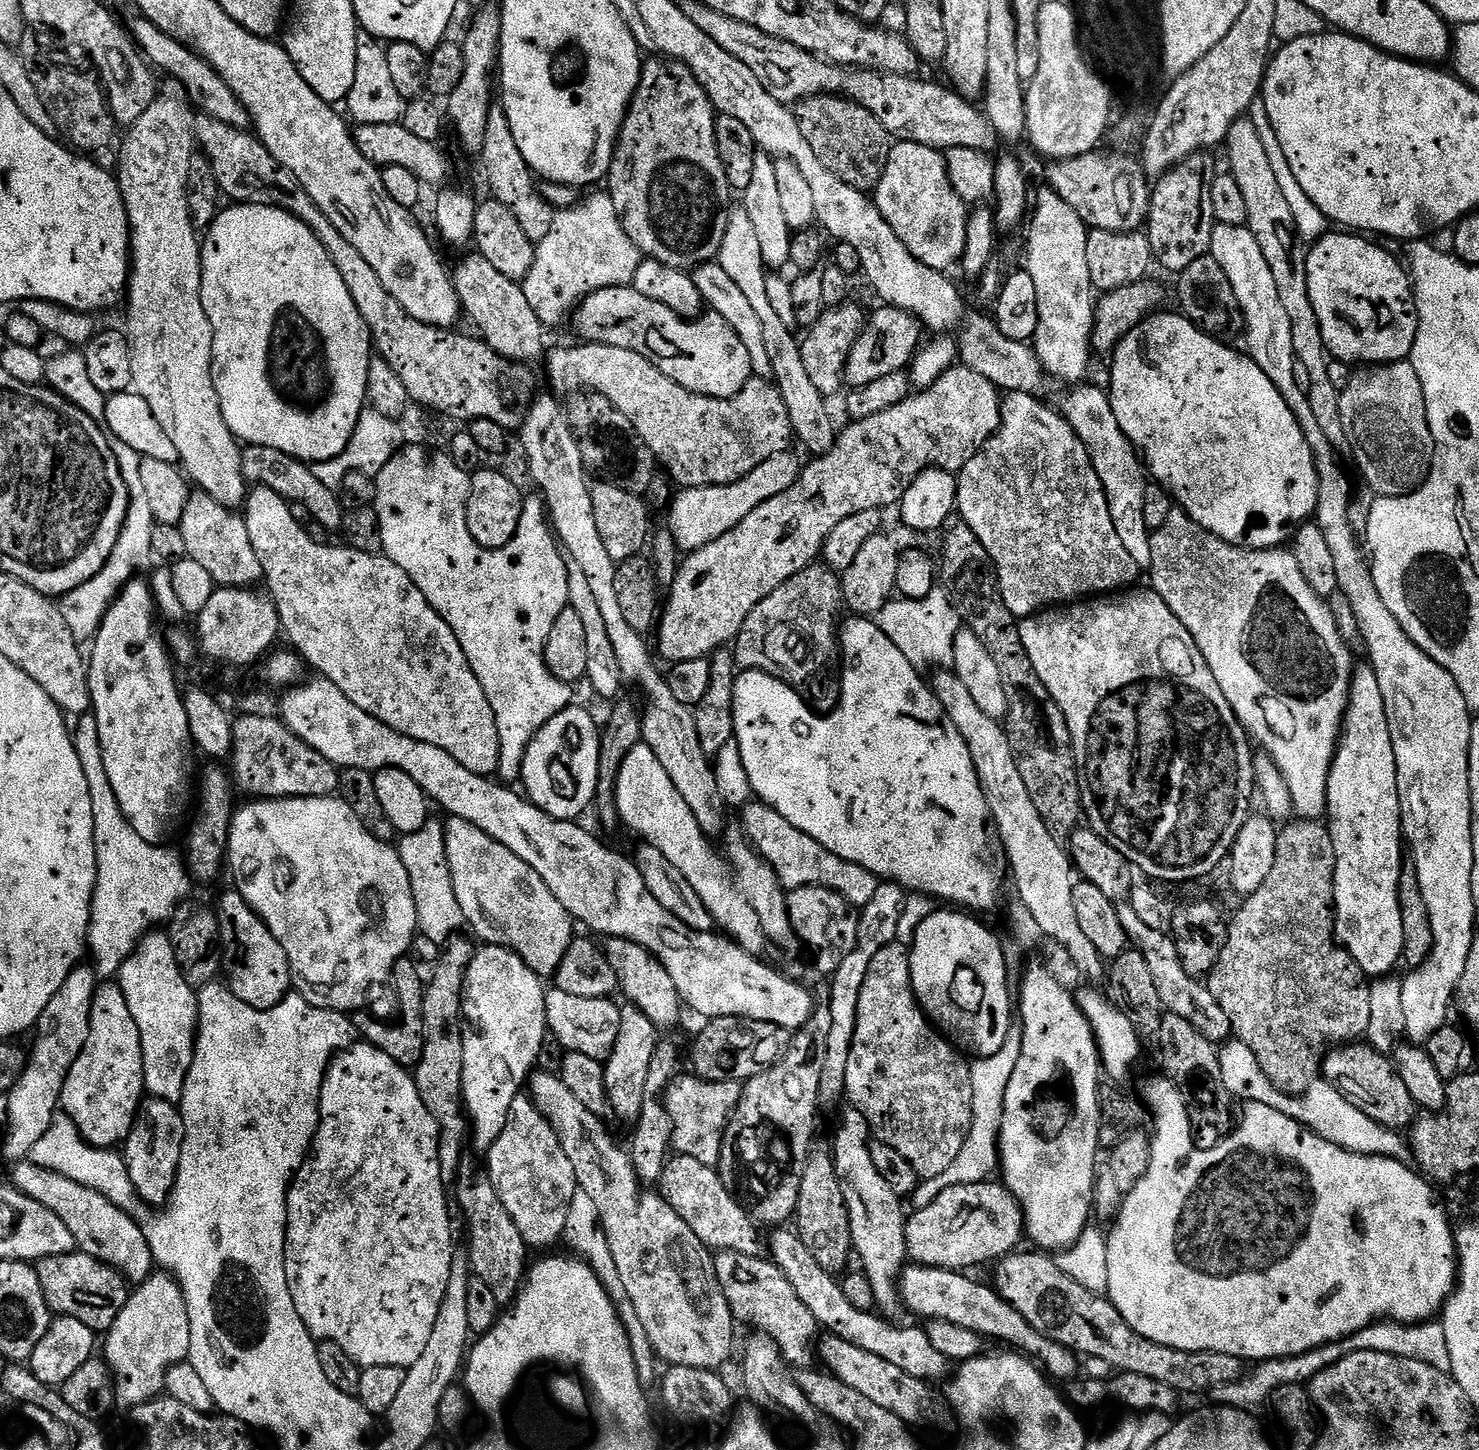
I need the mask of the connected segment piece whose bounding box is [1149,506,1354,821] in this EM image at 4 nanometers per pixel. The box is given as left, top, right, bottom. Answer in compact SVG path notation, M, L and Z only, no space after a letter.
M1173 506L1166 523L1161 528L1155 529L1149 538L1151 557L1153 558L1150 575L1150 587L1153 592L1174 610L1178 622L1186 626L1188 636L1202 650L1202 658L1206 658L1206 666L1210 666L1210 674L1222 686L1222 694L1226 694L1226 702L1234 710L1234 714L1240 719L1240 725L1257 745L1261 744L1263 751L1272 757L1272 761L1282 770L1282 778L1286 778L1286 786L1290 786L1290 798L1294 802L1294 813L1301 820L1325 819L1328 810L1328 775L1332 759L1336 757L1336 744L1340 741L1340 729L1344 722L1344 712L1348 709L1348 695L1351 693L1354 659L1340 628L1336 625L1336 616L1328 609L1329 601L1325 597L1314 594L1310 590L1310 582L1302 578L1302 570L1298 570L1298 562L1290 550L1284 548L1267 548L1266 550L1254 550L1253 548L1239 548L1214 534L1210 534L1198 522L1194 522L1184 509Z

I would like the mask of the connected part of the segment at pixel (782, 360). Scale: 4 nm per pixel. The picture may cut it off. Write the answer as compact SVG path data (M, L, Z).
M742 206L732 209L718 262L722 266L722 270L726 270L726 274L730 274L732 281L741 288L742 294L752 303L758 319L762 322L766 351L772 367L771 377L786 402L786 410L790 414L795 439L799 443L801 440L805 450L812 452L813 457L825 456L836 444L838 427L836 428L831 414L828 413L828 404L824 401L823 394L820 393L821 385L818 380L818 385L816 385L816 380L812 377L807 362L804 361L806 353L798 336L796 340L797 333L788 328L786 322L782 322L782 317L775 312L770 297L766 294L766 278L770 272L762 258L762 245L758 242L758 233L754 230L750 214L746 214L746 210Z

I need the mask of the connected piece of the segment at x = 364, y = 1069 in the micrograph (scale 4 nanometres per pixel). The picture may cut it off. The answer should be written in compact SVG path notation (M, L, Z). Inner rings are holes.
M357 1042L344 1052L339 1052L333 1058L331 1066L328 1067L328 1073L324 1076L324 1085L320 1095L320 1128L316 1132L316 1142L312 1146L310 1158L305 1159L304 1165L298 1169L296 1179L292 1181L292 1187L288 1190L288 1229L286 1230L284 1257L286 1258L286 1278L290 1282L290 1298L294 1298L294 1306L298 1310L298 1318L302 1318L302 1322L306 1322L306 1330L310 1330L310 1334L317 1341L329 1340L338 1346L342 1346L342 1350L346 1350L346 1354L350 1354L352 1361L362 1370L370 1366L398 1366L405 1370L408 1369L414 1362L418 1362L418 1358L422 1358L422 1350L426 1350L426 1341L430 1338L432 1331L434 1331L434 1322L438 1322L438 1310L442 1310L442 1300L446 1294L446 1282L450 1282L450 1266L454 1255L454 1247L452 1248L452 1220L448 1217L448 1200L450 1204L450 1196L449 1193L448 1196L444 1193L447 1192L446 1186L442 1182L442 1170L438 1166L439 1141L440 1127L438 1122L434 1122L434 1114L430 1114L430 1110L426 1110L426 1102L422 1102L422 1098L418 1094L415 1075L409 1069L403 1068L398 1062L394 1062L394 1058L390 1058L390 1054L378 1050L373 1044Z

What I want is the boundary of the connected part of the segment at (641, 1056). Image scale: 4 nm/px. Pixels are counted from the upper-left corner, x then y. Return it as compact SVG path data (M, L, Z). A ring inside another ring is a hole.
M625 1003L620 1009L621 1025L618 1029L618 1038L614 1044L613 1053L603 1062L604 1077L606 1078L606 1092L608 1105L612 1107L612 1115L618 1121L625 1120L628 1126L635 1125L642 1110L642 1102L646 1102L646 1077L650 1071L650 1061L654 1059L654 1050L660 1043L661 1033L638 1010L638 1006Z

